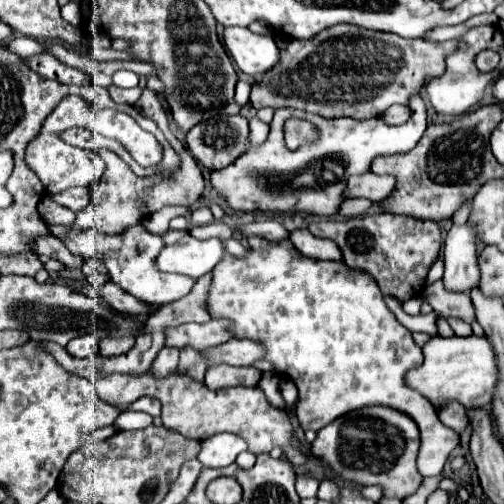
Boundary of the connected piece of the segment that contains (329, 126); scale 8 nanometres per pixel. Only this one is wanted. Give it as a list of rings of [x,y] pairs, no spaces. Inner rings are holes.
[[[421,95],[411,97],[409,109],[409,121],[399,127],[387,125],[379,117],[367,121],[355,121],[351,117],[325,119],[291,107],[277,109],[267,141],[245,151],[243,157],[229,167],[213,171],[211,183],[237,211],[311,211],[319,215],[335,215],[345,199],[347,177],[367,173],[371,161],[379,155],[405,153],[417,145],[427,129],[427,111]],[[289,117],[313,123],[319,131],[319,139],[301,145],[297,151],[289,151],[283,141],[283,121]]]

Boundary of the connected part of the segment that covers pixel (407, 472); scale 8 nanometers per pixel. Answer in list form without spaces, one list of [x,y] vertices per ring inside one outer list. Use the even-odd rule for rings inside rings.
[[[363,407],[343,417],[337,417],[335,421],[331,421],[329,425],[317,431],[317,439],[311,445],[311,455],[321,459],[333,475],[339,475],[351,483],[381,485],[387,497],[397,497],[397,499],[405,499],[407,495],[415,493],[423,483],[423,477],[415,465],[417,453],[419,453],[419,429],[415,421],[409,415],[389,407]]]

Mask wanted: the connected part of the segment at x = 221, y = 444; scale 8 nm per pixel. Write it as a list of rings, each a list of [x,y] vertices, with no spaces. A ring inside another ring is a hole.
[[[219,433],[215,437],[201,441],[201,451],[197,459],[205,467],[227,467],[235,461],[237,453],[245,449],[247,443],[243,441],[243,437],[235,437],[233,433]]]

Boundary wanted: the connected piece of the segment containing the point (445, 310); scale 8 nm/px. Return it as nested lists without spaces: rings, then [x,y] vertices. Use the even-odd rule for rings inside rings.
[[[435,281],[431,287],[427,287],[427,291],[423,293],[423,299],[431,303],[433,311],[441,317],[459,317],[467,323],[475,321],[473,315],[473,305],[469,295],[465,293],[451,293],[443,281]]]

